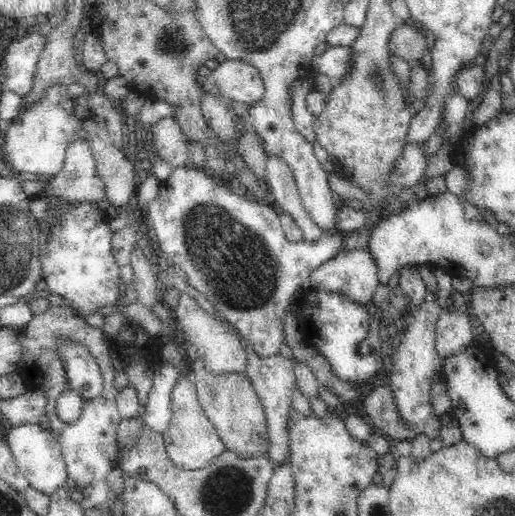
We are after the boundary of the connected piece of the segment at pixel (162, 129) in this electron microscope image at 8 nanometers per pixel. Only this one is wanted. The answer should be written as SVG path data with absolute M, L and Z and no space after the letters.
M163 117L150 126L154 153L158 154L172 169L192 168L193 161L189 159L189 142L182 128L173 117Z

